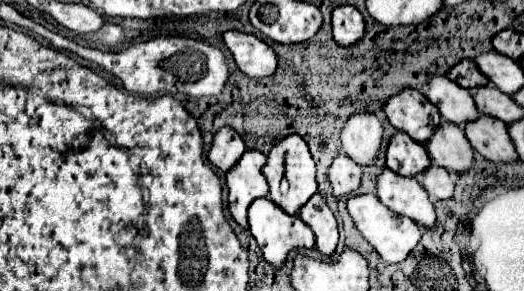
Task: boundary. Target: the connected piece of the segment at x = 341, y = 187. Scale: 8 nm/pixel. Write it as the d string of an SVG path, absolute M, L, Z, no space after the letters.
M340 152L328 170L328 180L332 184L334 196L352 194L360 186L360 176L362 176L362 168L354 160L348 160L344 152Z

